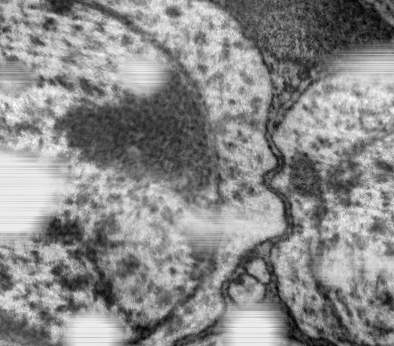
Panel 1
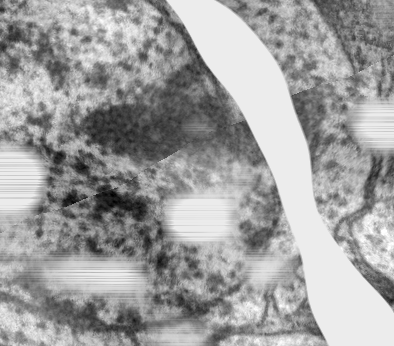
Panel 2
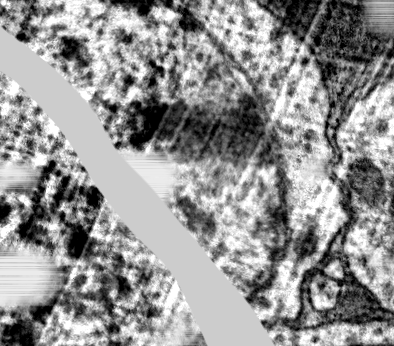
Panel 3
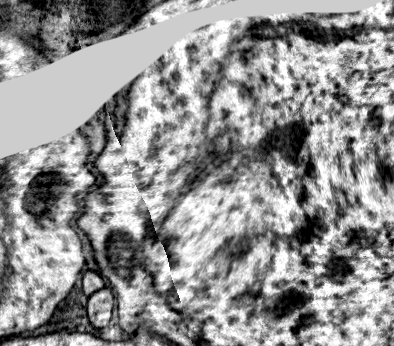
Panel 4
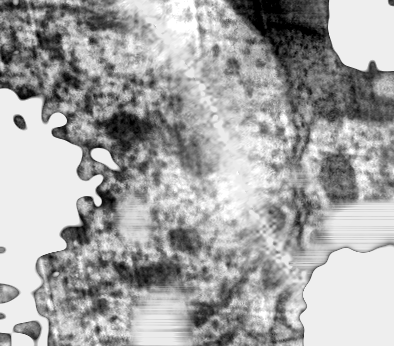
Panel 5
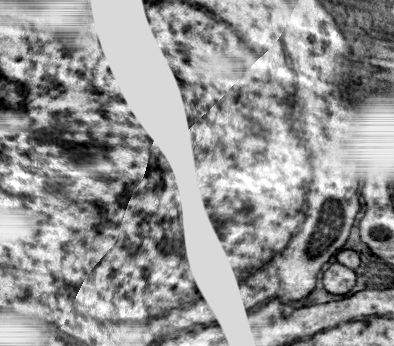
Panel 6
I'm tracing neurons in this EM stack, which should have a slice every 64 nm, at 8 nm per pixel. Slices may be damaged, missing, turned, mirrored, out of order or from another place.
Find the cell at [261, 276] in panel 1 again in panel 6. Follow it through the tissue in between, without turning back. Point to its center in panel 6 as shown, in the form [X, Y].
[349, 259]

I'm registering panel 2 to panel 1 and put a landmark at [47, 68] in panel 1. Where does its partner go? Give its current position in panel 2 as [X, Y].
[93, 65]

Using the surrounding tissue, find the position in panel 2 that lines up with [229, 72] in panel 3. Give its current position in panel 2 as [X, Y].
[196, 77]

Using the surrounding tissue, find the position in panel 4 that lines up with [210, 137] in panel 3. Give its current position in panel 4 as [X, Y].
[249, 163]

